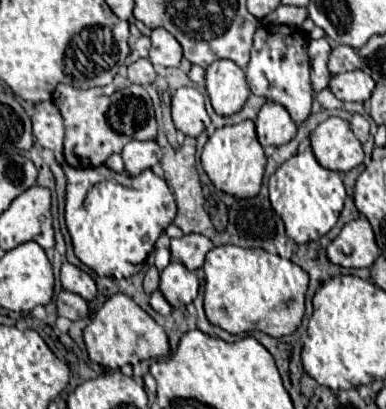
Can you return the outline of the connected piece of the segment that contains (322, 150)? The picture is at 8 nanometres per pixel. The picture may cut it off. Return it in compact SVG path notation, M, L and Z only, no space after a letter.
M328 118L310 134L312 152L320 166L336 172L350 172L362 164L362 144L342 118Z

